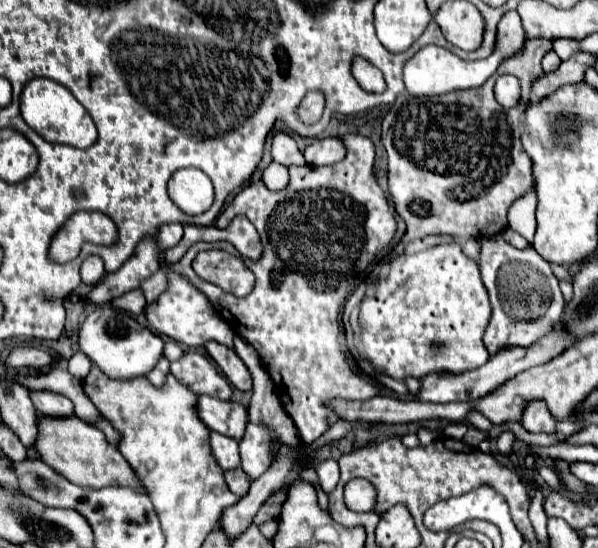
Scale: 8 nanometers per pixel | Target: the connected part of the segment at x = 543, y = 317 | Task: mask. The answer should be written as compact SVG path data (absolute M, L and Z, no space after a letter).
M500 235L490 239L486 237L480 245L478 267L492 303L492 317L484 333L484 345L490 355L506 347L528 347L560 323L566 303L560 293L558 279L554 277L550 263L544 261L532 247L516 249Z

